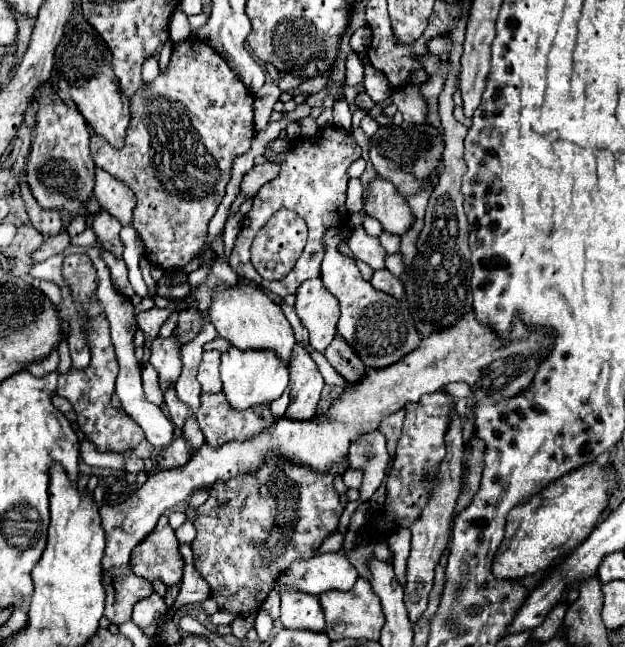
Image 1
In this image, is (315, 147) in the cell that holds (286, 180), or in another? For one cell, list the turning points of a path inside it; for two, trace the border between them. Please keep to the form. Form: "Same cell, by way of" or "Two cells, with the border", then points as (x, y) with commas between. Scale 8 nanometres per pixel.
Same cell, by way of (289, 166)

